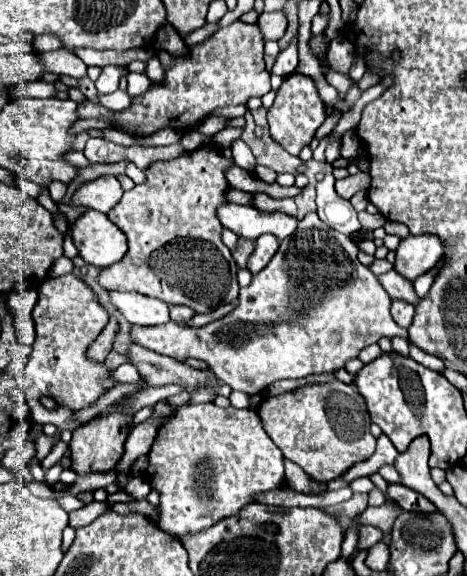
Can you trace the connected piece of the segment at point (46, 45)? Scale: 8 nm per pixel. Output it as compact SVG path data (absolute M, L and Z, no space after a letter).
M36 35L36 37L34 37L34 49L36 49L38 53L56 51L56 49L60 49L60 47L64 47L64 45L62 45L62 41L60 41L58 37L54 37L54 35Z

